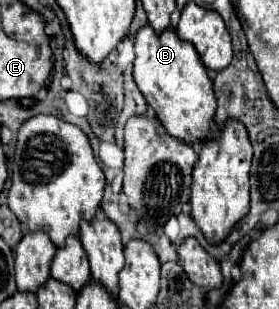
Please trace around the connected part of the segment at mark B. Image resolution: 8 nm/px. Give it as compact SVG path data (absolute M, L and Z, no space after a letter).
M146 24L134 36L134 50L134 80L164 128L172 136L190 144L204 140L210 132L210 120L216 112L216 98L208 70L198 60L200 56L192 48L192 44L180 40L180 36L176 36L176 30L172 28L156 34L156 30Z

